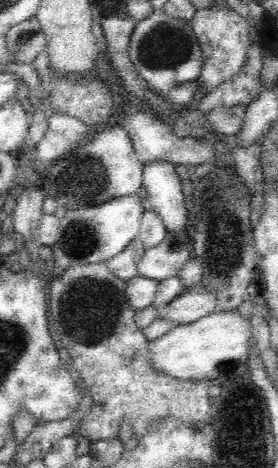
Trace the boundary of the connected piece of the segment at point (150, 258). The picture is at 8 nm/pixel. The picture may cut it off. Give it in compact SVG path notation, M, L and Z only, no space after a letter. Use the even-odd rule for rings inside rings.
M191 229L180 232L166 232L163 241L146 249L138 262L137 273L158 282L175 277L185 262L192 259Z

